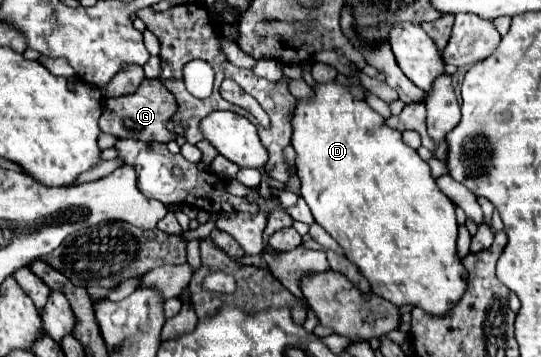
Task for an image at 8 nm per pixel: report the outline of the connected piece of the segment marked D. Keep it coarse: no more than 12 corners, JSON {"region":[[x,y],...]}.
{"region":[[312,66],[300,196],[378,296],[466,290],[454,204],[402,132]]}

